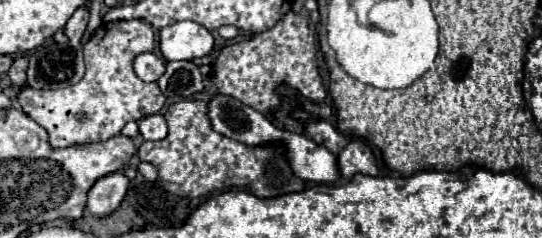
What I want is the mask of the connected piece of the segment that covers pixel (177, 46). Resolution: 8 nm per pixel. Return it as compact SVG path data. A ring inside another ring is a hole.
M192 20L174 22L160 30L160 52L162 58L168 62L202 58L210 54L212 46L212 34Z

